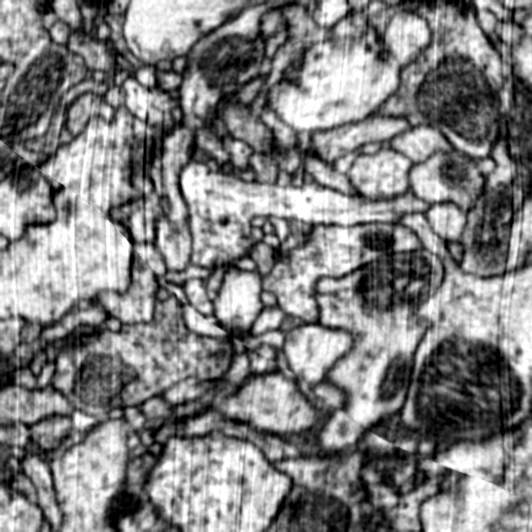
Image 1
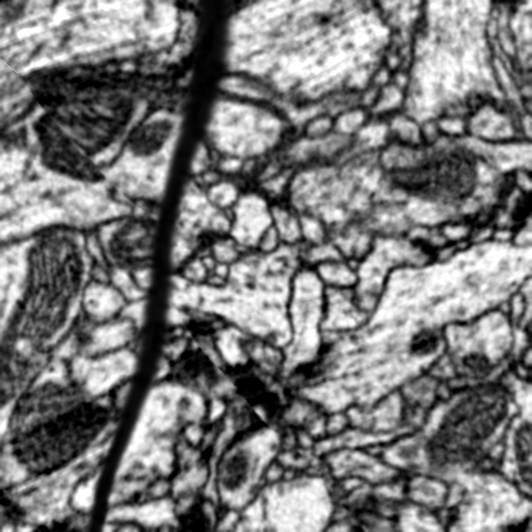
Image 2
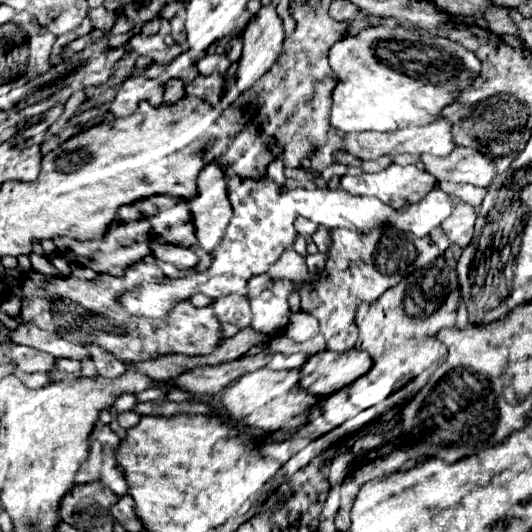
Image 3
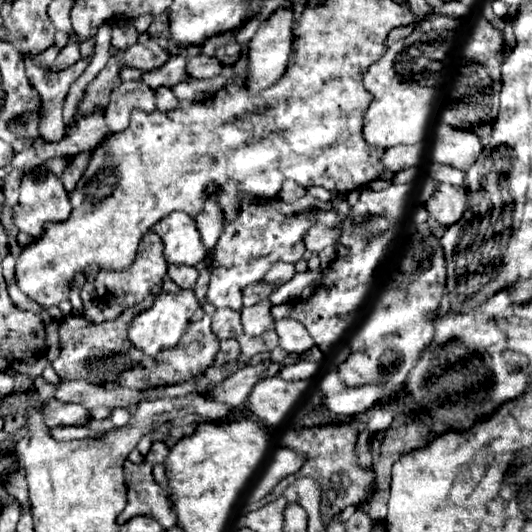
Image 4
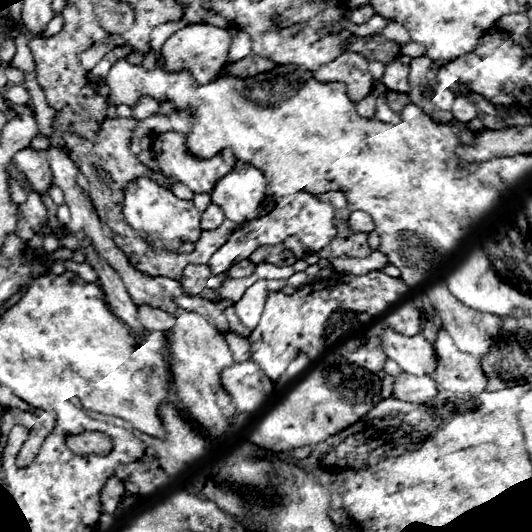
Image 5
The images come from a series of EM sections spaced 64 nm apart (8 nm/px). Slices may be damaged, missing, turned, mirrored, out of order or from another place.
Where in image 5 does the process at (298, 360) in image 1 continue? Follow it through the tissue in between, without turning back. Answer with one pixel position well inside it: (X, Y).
(248, 387)

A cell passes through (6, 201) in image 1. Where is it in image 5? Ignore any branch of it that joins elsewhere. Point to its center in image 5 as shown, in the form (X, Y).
(201, 50)

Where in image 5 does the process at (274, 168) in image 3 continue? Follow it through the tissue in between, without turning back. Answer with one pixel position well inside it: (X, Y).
(359, 222)

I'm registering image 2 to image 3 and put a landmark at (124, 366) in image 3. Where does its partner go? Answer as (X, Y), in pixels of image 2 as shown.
(385, 137)

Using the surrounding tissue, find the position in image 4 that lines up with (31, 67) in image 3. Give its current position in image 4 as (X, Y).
(8, 95)

